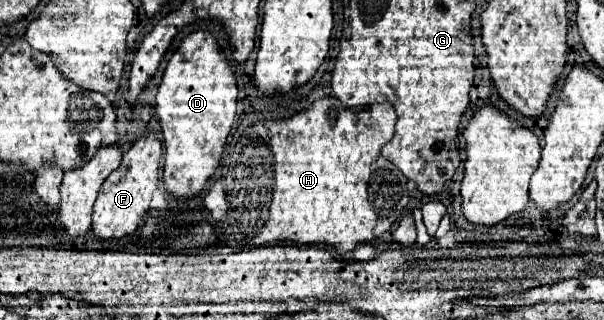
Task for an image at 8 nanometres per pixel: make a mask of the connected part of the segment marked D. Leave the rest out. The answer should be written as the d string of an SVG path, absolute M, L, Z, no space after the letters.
M198 30L182 40L166 66L156 94L156 114L164 136L164 190L182 200L196 198L220 166L220 158L236 116L238 88L234 74L218 52L216 38Z

